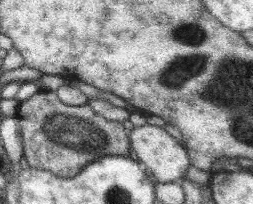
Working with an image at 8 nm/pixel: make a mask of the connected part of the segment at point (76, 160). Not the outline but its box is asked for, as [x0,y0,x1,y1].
[17,90,130,179]

